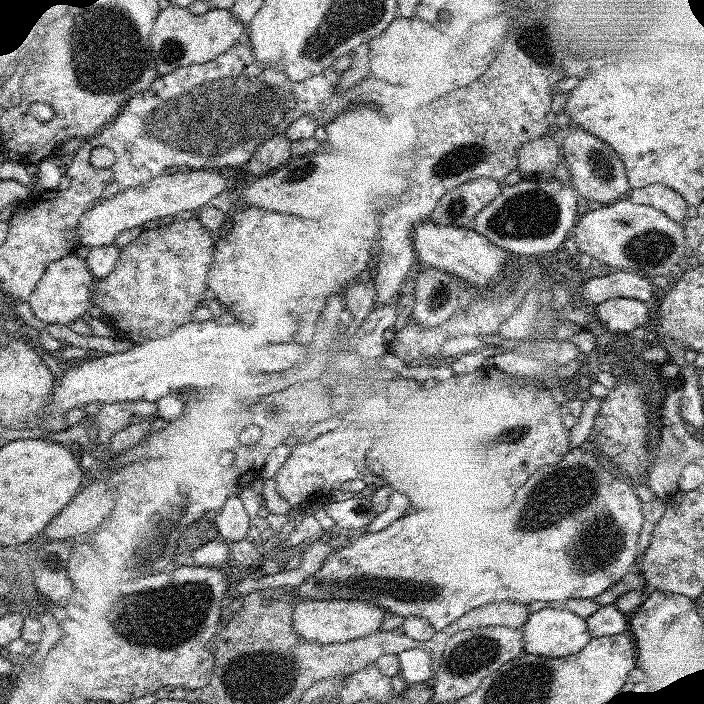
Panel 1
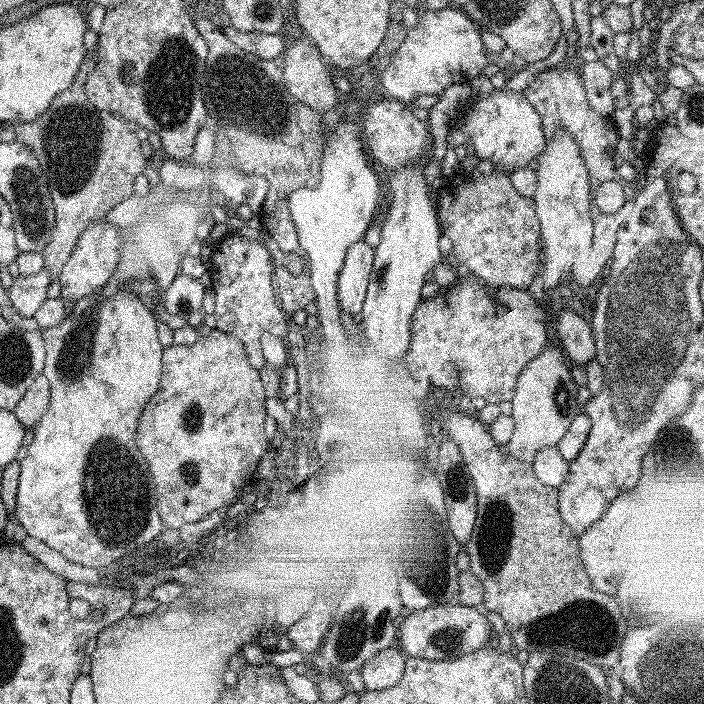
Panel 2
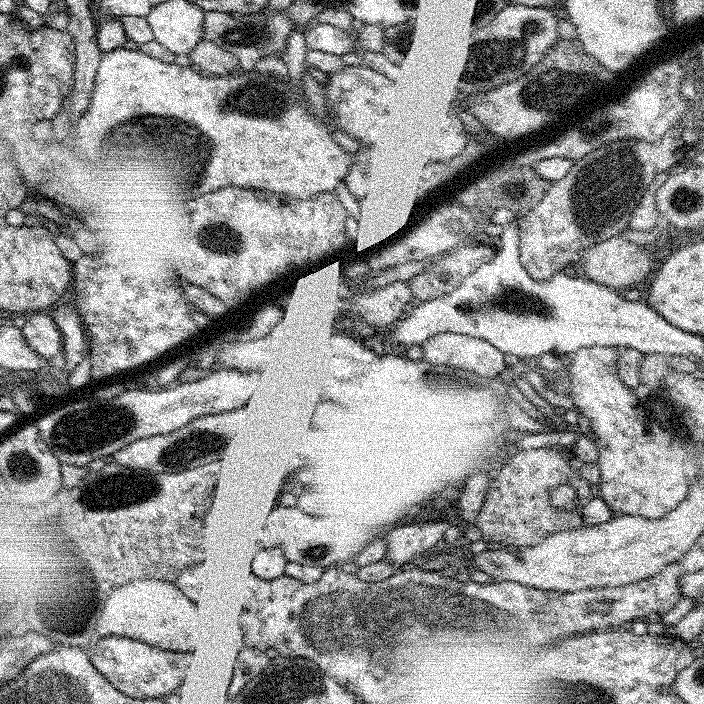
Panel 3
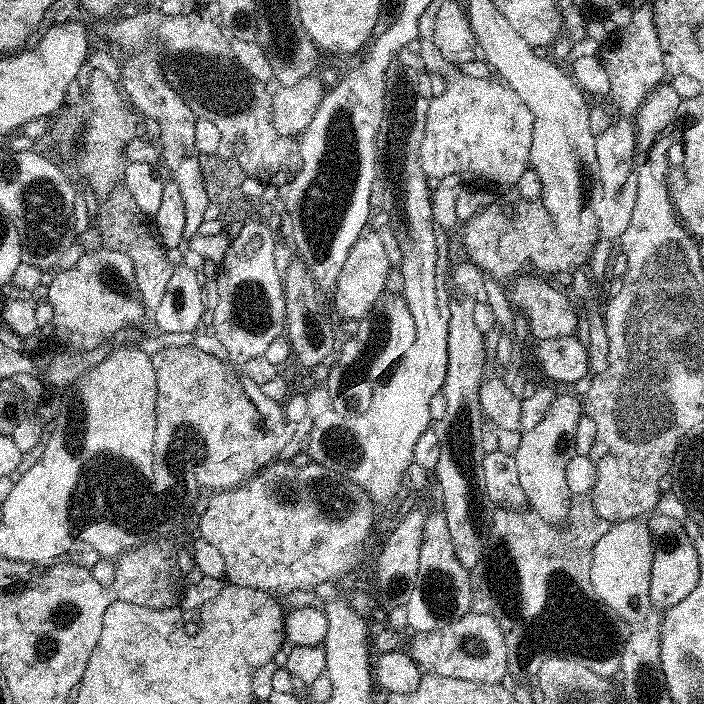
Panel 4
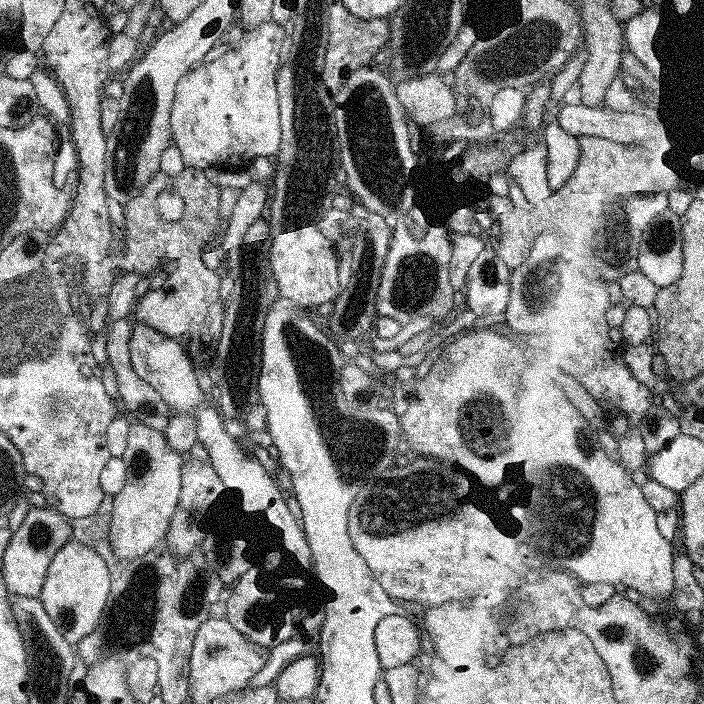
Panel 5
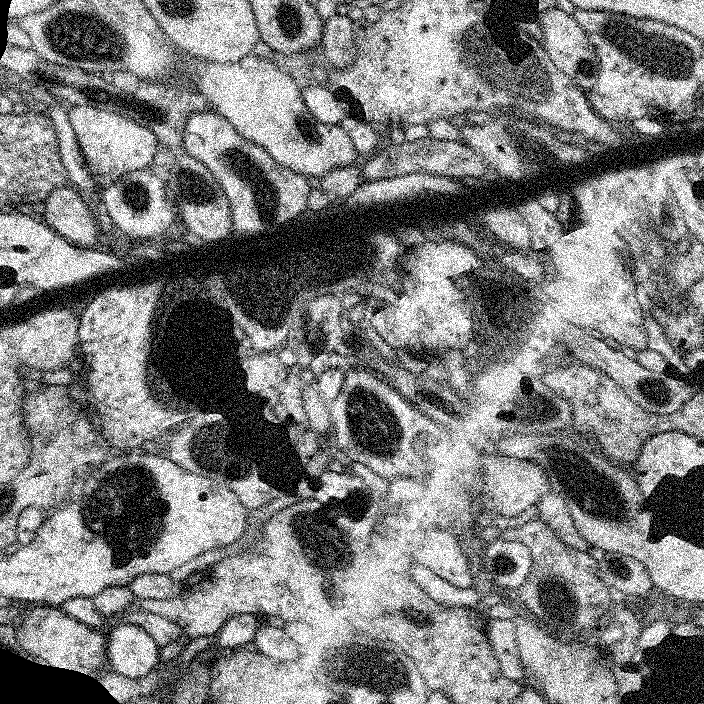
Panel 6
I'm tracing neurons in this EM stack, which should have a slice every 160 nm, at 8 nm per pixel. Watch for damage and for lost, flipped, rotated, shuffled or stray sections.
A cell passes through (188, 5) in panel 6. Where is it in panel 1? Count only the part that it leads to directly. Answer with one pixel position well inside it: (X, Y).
(411, 51)

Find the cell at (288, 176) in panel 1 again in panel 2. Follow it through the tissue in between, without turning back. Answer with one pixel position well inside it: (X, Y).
(545, 404)

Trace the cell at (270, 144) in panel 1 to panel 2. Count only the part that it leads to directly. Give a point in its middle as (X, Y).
(573, 333)

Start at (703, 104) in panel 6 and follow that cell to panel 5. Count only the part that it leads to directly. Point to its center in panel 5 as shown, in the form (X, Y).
(14, 104)

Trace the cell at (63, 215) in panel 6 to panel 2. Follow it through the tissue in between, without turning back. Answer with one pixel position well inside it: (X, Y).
(384, 671)

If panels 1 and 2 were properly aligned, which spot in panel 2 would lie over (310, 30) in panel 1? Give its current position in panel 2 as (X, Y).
(685, 437)

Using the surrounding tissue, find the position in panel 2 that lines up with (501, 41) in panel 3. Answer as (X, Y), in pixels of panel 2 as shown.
(23, 194)

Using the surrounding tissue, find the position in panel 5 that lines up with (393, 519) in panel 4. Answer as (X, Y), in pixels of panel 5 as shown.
(310, 521)

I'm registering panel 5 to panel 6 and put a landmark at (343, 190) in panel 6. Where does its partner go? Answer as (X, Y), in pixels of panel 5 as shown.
(170, 440)

